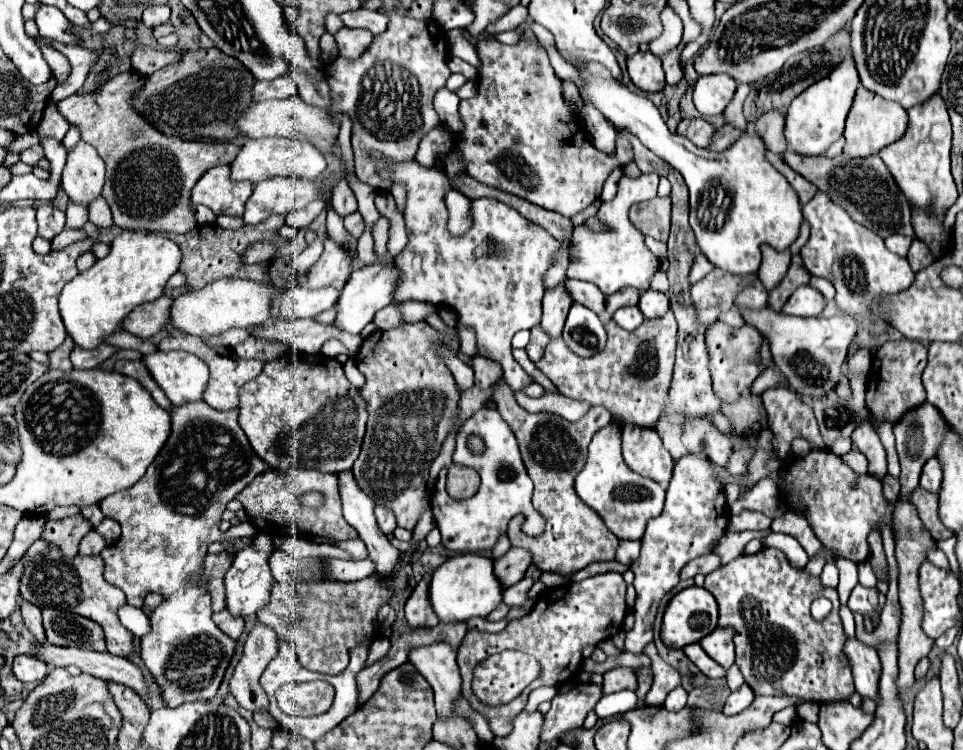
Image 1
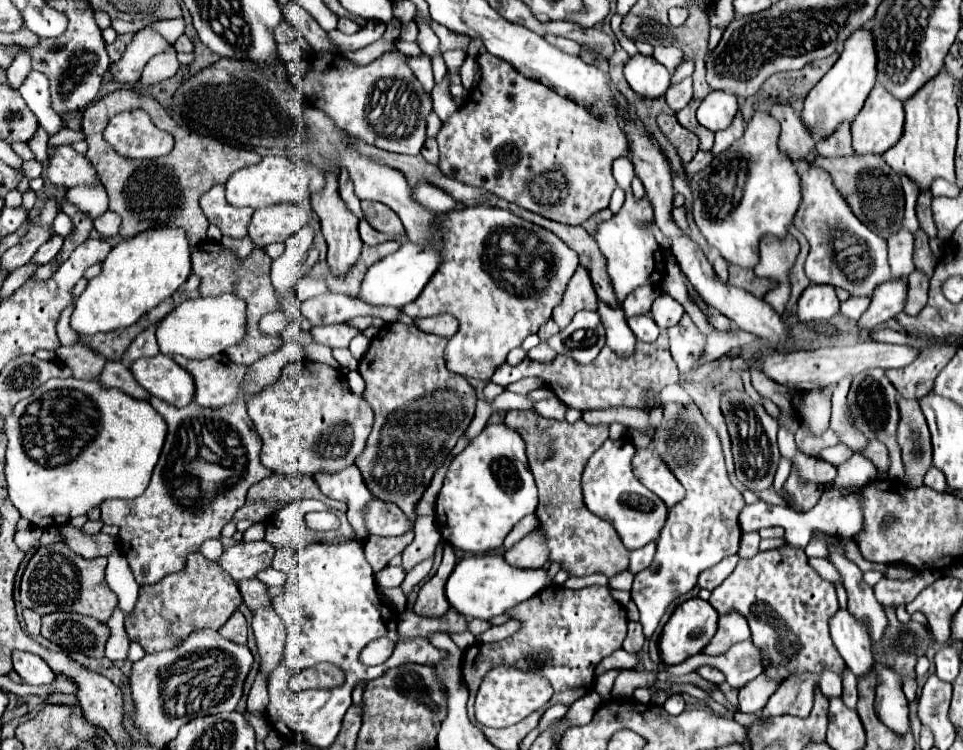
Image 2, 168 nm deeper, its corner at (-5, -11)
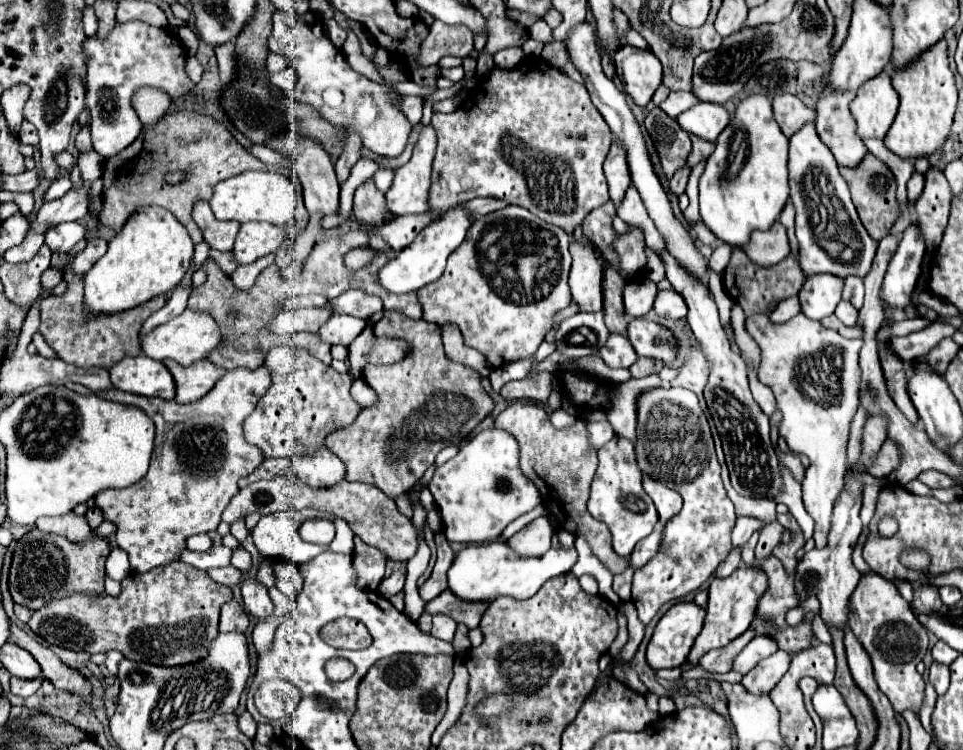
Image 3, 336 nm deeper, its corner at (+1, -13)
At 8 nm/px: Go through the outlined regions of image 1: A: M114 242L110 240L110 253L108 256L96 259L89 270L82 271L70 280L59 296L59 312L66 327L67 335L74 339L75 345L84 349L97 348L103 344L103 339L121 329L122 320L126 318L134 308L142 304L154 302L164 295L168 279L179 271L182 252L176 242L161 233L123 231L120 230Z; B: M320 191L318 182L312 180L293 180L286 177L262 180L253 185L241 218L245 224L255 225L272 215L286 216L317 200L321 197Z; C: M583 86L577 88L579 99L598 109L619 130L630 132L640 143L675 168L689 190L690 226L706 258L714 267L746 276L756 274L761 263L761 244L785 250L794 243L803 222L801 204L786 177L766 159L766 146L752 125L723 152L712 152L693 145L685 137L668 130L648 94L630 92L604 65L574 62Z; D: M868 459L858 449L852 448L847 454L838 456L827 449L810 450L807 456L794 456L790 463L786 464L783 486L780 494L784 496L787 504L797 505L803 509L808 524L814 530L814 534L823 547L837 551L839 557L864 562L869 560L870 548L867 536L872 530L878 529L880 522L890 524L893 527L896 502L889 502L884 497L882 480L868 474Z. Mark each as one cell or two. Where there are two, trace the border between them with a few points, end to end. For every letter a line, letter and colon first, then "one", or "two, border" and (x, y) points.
A: one
B: one
C: one
D: two, border (840, 456), (840, 459), (856, 472), (867, 473)

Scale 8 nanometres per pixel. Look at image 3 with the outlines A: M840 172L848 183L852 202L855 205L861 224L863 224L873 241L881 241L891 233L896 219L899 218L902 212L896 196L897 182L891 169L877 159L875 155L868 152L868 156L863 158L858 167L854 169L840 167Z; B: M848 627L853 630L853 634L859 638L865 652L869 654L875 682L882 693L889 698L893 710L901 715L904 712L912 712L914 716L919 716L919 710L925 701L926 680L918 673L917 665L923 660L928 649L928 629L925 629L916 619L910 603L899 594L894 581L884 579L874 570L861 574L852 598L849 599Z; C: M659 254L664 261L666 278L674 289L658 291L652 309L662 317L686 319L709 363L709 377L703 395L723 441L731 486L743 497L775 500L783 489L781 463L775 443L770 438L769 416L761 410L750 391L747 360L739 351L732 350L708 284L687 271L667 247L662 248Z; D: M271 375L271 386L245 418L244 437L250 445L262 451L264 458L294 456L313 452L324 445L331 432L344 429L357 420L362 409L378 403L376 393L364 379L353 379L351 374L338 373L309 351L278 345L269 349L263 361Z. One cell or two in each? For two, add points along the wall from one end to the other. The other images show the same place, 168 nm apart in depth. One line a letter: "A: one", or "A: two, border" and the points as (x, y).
A: one
B: one
C: two, border (674, 288), (684, 299), (687, 307), (685, 318)
D: two, border (353, 379), (349, 393), (361, 410)

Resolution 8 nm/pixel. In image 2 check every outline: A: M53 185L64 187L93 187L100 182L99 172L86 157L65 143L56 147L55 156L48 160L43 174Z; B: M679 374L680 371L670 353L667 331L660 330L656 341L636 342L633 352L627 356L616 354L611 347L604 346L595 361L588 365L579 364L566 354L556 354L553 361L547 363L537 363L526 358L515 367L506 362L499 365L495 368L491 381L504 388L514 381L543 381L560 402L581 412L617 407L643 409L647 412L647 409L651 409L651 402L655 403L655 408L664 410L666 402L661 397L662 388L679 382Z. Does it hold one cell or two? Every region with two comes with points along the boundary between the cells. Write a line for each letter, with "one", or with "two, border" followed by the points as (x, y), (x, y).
A: one
B: one

